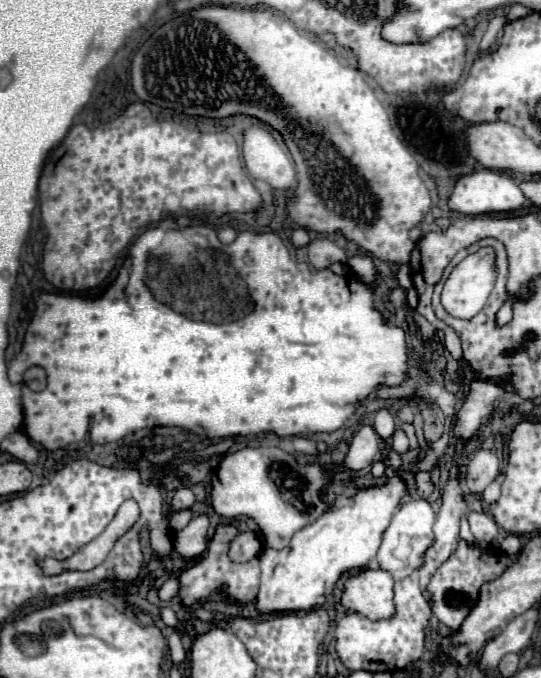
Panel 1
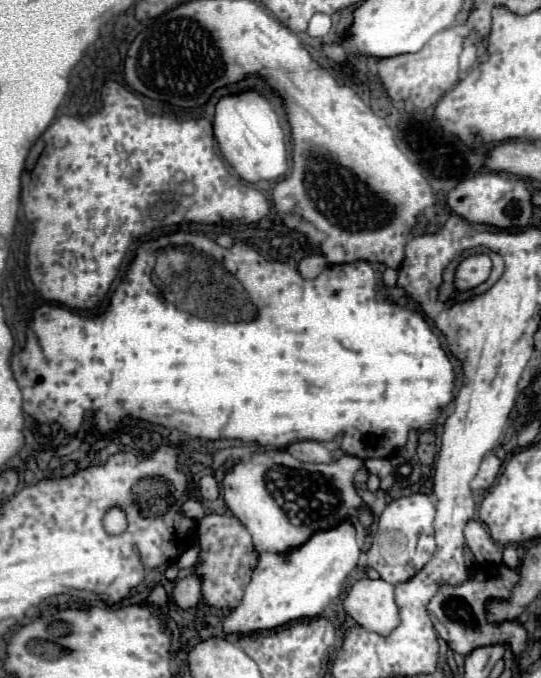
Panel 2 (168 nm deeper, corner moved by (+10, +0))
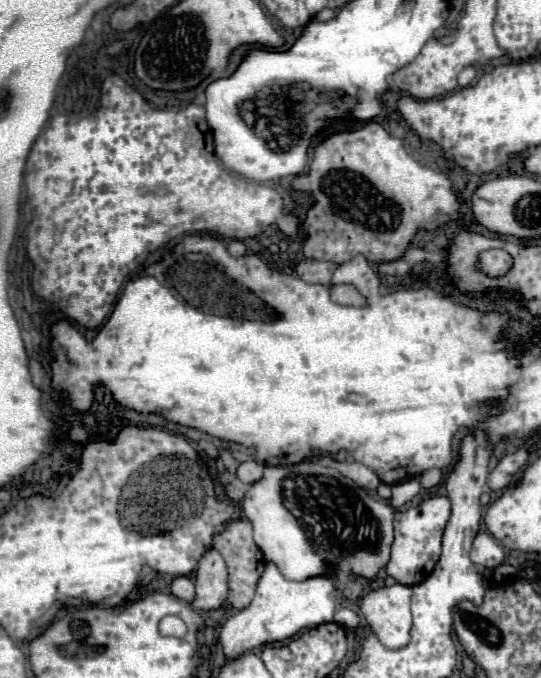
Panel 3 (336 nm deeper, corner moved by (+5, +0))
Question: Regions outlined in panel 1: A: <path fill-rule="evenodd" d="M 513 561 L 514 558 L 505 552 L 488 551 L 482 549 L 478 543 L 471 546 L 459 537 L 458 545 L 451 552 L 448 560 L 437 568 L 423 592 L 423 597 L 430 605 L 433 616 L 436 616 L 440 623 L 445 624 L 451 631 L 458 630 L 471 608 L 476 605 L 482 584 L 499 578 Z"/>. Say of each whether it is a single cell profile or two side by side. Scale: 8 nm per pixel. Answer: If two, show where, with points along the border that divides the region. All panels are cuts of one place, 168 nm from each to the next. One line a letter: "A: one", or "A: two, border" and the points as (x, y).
A: one

